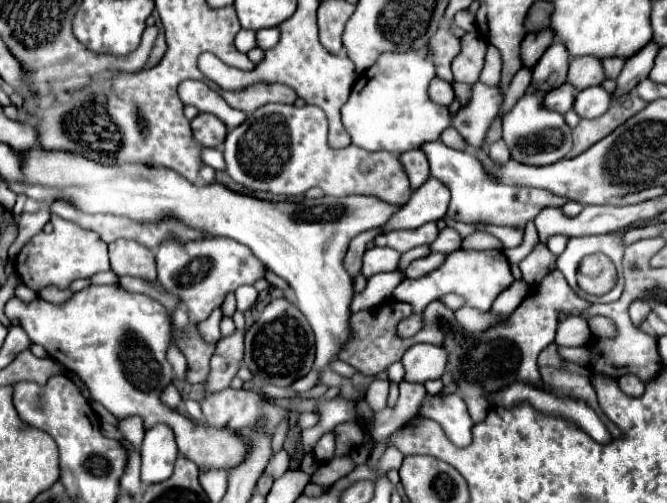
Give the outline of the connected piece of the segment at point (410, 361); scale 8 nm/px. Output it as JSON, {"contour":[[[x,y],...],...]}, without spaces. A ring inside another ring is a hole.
{"contour":[[[415,344],[403,356],[405,380],[409,382],[427,382],[441,378],[447,364],[447,352],[429,344]]]}

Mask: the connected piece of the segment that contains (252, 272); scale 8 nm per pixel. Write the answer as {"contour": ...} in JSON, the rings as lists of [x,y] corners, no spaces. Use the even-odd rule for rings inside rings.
{"contour":[[[205,238],[187,244],[165,240],[155,250],[155,258],[157,282],[165,290],[181,296],[187,312],[191,312],[197,320],[205,320],[215,308],[219,308],[229,292],[235,292],[245,284],[255,284],[267,274],[267,268],[253,258],[247,246],[241,246],[229,238]]]}

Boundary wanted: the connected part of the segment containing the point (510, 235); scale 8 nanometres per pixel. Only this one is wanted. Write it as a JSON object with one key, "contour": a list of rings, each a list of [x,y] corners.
{"contour":[[[481,226],[479,232],[487,232],[487,234],[497,236],[503,242],[503,248],[505,250],[519,246],[521,240],[523,240],[523,230],[511,230],[511,228],[505,228],[505,226]]]}

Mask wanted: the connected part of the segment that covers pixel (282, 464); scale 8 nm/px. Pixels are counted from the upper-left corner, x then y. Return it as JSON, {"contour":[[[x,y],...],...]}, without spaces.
{"contour":[[[281,448],[279,452],[275,452],[273,456],[271,456],[271,460],[269,460],[269,464],[267,464],[267,472],[269,474],[273,474],[275,478],[279,478],[279,476],[283,476],[285,474],[285,470],[287,470],[287,452],[285,452],[285,448]]]}

